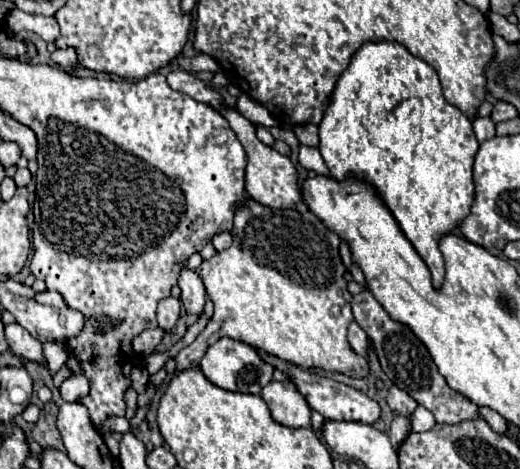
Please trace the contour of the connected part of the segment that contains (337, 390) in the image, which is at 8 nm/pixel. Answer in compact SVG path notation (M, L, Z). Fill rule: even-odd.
M260 352L262 360L266 364L270 364L272 368L284 372L288 376L288 380L298 388L298 392L304 396L304 400L308 402L308 406L316 412L320 412L326 420L338 420L338 422L362 422L362 424L376 424L380 420L380 406L376 400L368 398L364 392L352 388L352 386L346 386L338 380L332 380L328 376L320 376L320 374L314 374L314 372L308 372L308 370L302 370L290 362L284 362L272 354L264 354Z

